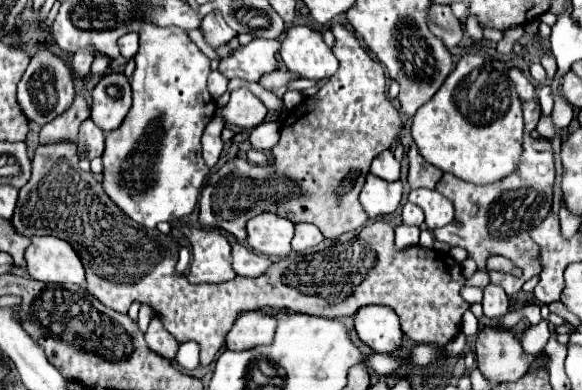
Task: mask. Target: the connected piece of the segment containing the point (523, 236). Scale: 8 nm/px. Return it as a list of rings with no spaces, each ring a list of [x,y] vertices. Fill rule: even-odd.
[[[526,135],[524,155],[518,169],[512,175],[504,177],[502,181],[490,185],[474,185],[454,177],[452,173],[444,173],[442,179],[438,181],[438,193],[454,203],[456,213],[452,223],[434,231],[436,241],[444,241],[450,247],[466,249],[468,257],[476,261],[480,271],[486,269],[484,261],[488,259],[488,255],[502,255],[510,259],[516,267],[522,269],[522,277],[490,271],[490,281],[494,285],[500,285],[506,291],[506,295],[512,299],[530,277],[540,273],[540,263],[536,255],[538,247],[534,247],[530,229],[538,227],[550,213],[554,171],[556,169],[554,169],[552,139],[546,137],[532,139],[530,135]]]

